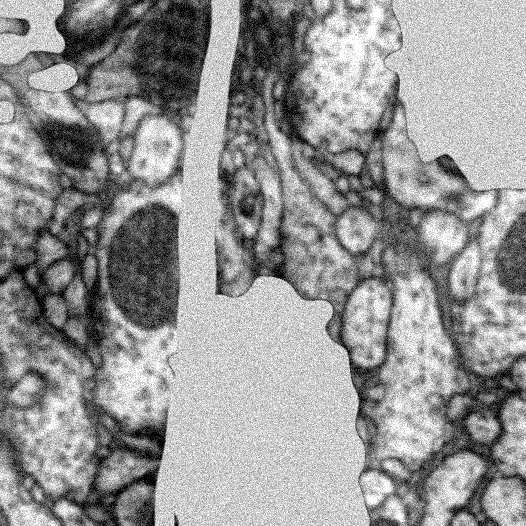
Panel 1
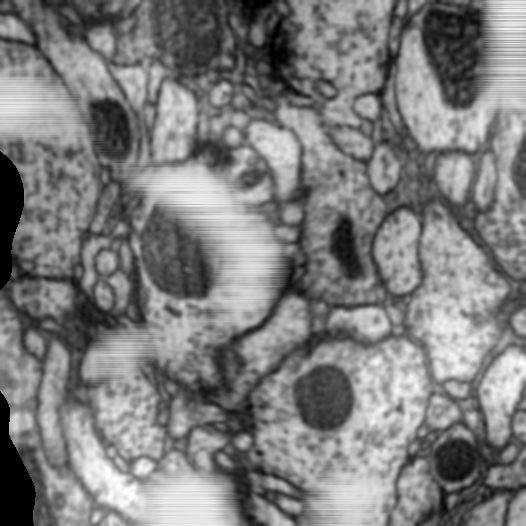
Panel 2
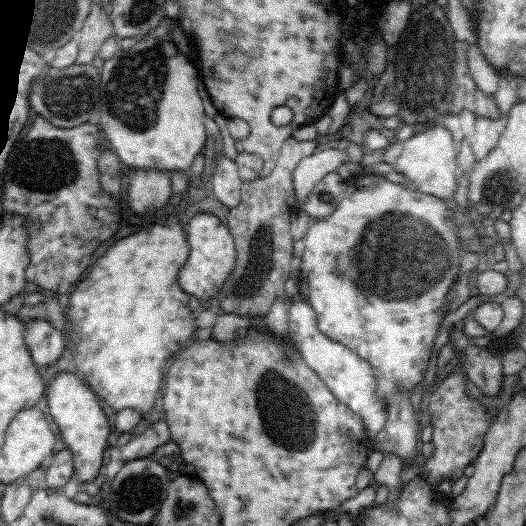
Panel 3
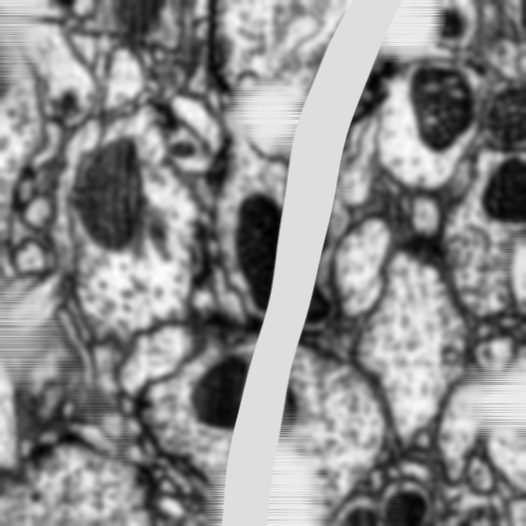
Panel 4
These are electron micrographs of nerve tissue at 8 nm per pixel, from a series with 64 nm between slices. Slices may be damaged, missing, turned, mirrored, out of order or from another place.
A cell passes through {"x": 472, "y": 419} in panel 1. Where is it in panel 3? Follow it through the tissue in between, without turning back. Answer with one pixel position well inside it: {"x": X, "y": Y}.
{"x": 45, "y": 346}

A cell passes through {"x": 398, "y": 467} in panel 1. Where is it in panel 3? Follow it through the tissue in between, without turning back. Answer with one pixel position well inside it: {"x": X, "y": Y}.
{"x": 127, "y": 420}

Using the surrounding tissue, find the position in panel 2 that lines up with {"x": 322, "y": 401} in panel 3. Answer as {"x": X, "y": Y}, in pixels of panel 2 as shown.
{"x": 280, "y": 381}

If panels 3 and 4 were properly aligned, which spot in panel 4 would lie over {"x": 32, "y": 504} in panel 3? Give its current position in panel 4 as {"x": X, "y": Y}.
{"x": 502, "y": 512}

